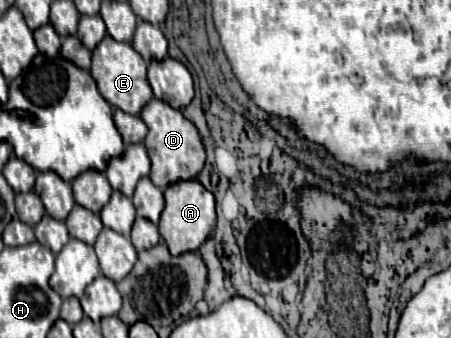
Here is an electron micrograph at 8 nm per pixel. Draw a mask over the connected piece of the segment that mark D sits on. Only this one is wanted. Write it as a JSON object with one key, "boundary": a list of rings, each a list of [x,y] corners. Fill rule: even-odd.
{"boundary":[[[153,98],[143,110],[141,118],[149,128],[145,136],[145,148],[151,158],[151,182],[165,190],[177,180],[195,180],[205,166],[205,146],[199,130],[191,120],[187,120],[179,110],[173,110],[167,102]]]}

